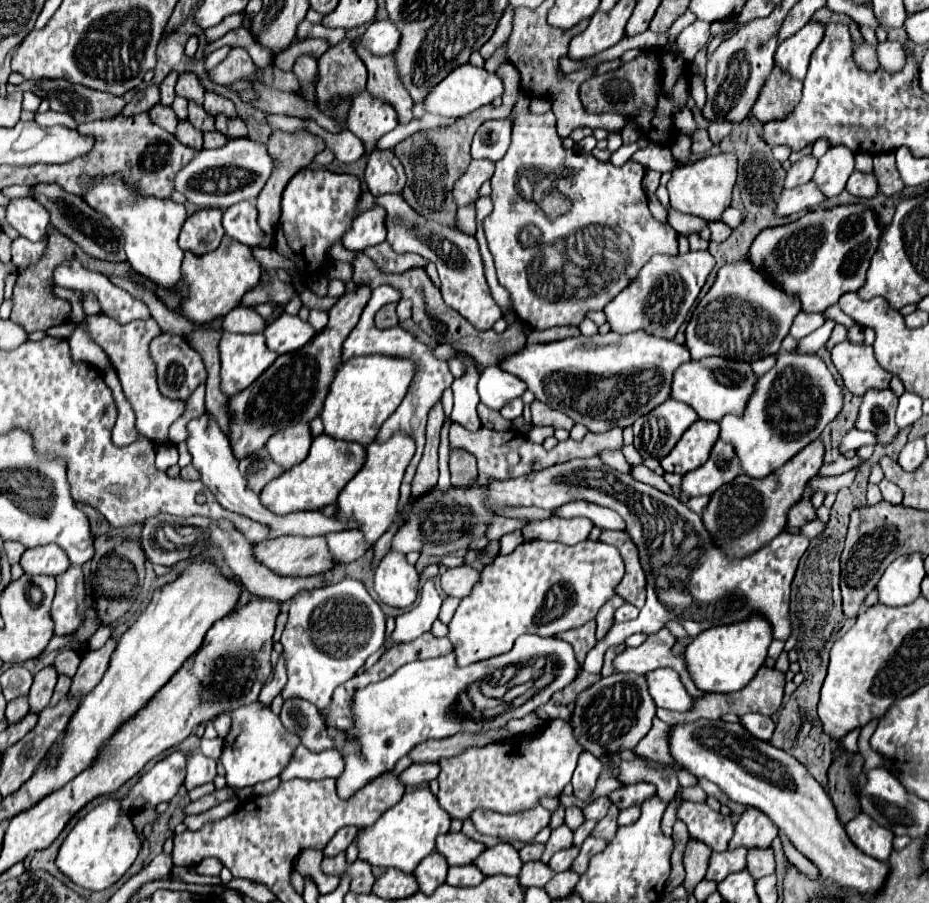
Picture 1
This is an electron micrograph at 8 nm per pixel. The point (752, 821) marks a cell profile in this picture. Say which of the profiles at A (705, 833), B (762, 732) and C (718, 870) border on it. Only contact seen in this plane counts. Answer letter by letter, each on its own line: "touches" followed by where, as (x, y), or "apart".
A: touches (731, 836)
B: apart
C: touches (738, 847)

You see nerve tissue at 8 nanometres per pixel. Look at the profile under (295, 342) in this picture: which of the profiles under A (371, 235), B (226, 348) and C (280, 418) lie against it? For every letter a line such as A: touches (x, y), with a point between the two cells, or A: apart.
A: apart
B: touches (267, 345)
C: touches (298, 349)

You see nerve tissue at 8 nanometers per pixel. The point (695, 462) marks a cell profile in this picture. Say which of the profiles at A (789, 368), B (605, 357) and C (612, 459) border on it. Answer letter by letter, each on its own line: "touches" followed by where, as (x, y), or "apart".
A: touches (719, 430)
B: apart
C: apart

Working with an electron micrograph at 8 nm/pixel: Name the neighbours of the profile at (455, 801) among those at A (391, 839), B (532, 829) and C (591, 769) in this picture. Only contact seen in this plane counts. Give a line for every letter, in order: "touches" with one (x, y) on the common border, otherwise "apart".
A: touches (443, 808)
B: touches (501, 812)
C: touches (575, 766)

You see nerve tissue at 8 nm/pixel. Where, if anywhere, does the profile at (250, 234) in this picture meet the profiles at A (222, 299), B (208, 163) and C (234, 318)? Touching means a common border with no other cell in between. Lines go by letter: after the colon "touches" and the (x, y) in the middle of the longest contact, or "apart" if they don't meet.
A: touches (237, 240)
B: touches (239, 202)
C: apart

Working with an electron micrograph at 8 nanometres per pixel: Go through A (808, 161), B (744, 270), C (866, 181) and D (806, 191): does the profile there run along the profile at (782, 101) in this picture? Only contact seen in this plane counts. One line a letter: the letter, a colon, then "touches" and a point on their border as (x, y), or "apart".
A: apart
B: apart
C: apart
D: apart

